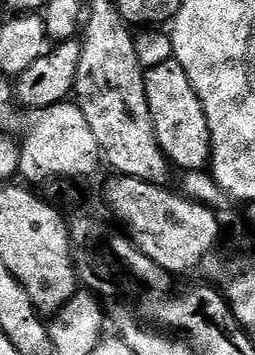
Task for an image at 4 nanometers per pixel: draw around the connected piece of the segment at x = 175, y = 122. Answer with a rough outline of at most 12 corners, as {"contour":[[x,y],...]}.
{"contour":[[175,60],[145,70],[162,152],[182,171],[213,153],[203,104]]}

